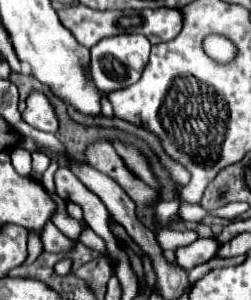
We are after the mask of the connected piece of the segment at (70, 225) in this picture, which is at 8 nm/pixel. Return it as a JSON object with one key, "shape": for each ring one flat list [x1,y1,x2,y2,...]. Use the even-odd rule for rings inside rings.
{"shape":[[52,196,54,200,56,200,56,204,58,204,58,210,56,210,56,216,52,218,52,222,54,222,54,226,62,232,62,234,66,234,68,238,72,238,72,240,76,240,78,236,80,236,80,232,84,230,84,226,86,226,86,222,78,222,78,220,74,220,74,218,70,218,68,214,66,214,66,202,64,200,60,200,58,196]]}

